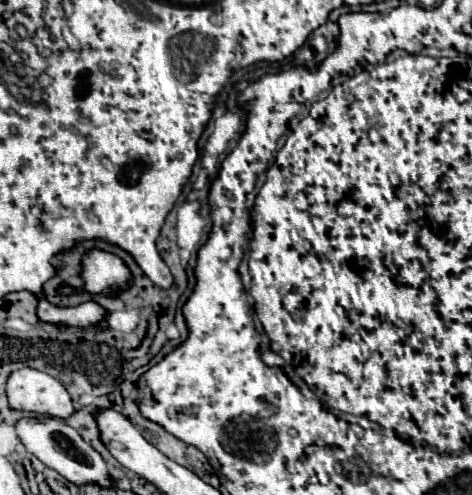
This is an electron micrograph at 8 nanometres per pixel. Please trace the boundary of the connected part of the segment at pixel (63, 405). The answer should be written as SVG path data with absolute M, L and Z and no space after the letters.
M34 368L14 372L8 380L6 394L8 406L14 410L28 410L62 420L74 414L74 404L66 388L56 378Z

